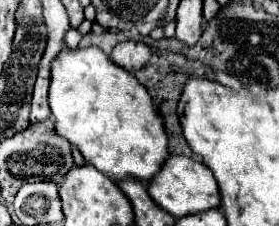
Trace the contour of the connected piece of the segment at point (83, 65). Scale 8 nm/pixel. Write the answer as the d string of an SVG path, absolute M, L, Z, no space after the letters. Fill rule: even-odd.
M95 45L91 47L65 47L55 61L51 63L51 85L49 85L49 107L55 123L55 131L69 139L87 163L95 165L101 173L111 179L135 177L141 181L149 181L161 167L161 163L169 157L167 151L167 135L163 129L163 121L147 93L147 89L135 79L133 73L111 63L111 59Z

